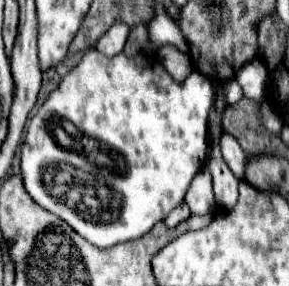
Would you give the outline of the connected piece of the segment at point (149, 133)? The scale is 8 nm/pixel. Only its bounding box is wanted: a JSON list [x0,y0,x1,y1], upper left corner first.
[22,49,214,247]

